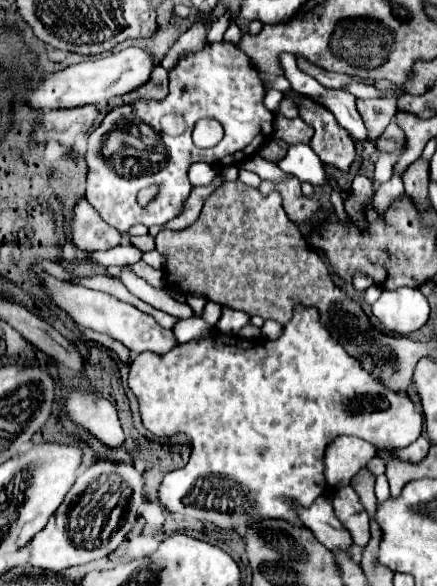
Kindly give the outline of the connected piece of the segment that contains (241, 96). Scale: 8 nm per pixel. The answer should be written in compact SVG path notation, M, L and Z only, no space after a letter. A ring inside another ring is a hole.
M215 42L207 44L201 52L189 54L177 62L177 66L169 74L169 94L165 100L137 100L133 104L115 106L109 110L109 114L103 118L101 126L97 126L89 136L89 150L85 154L89 174L87 174L87 202L99 212L99 216L119 232L127 232L133 224L165 224L175 214L183 210L183 202L189 198L191 182L187 178L187 170L195 162L211 162L211 164L239 164L247 158L253 158L265 142L271 142L273 138L273 120L275 114L269 112L263 104L265 98L265 84L259 78L257 68L251 64L251 58L243 52L239 44L231 42ZM201 118L213 118L221 122L225 136L215 148L201 150L193 144L191 132L195 128L195 122ZM123 160L137 160L135 174L123 174ZM157 184L159 192L157 196L147 204L137 204L139 190Z

